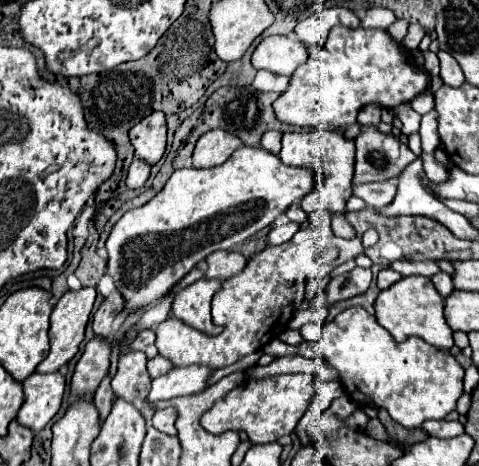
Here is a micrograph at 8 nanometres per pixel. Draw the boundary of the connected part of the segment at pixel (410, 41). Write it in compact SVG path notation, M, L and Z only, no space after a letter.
M410 24L408 34L406 34L406 38L402 40L402 44L404 44L408 50L416 50L418 44L422 42L422 38L424 38L424 30L422 30L418 24Z

